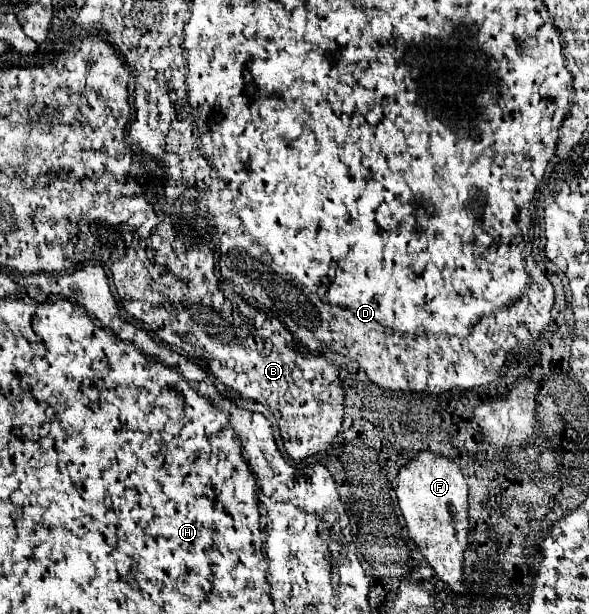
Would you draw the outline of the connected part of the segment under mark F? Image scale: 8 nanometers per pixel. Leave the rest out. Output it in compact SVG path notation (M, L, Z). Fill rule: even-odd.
M421 452L399 470L397 500L409 538L421 550L437 578L445 578L455 594L463 594L463 552L469 546L469 502L467 482L459 466L433 452Z

